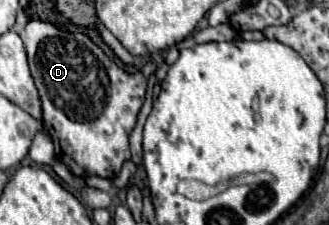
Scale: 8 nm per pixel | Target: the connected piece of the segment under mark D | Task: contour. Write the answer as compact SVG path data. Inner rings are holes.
M29 20L23 36L23 44L29 56L29 68L39 88L39 96L43 102L43 126L59 142L59 150L55 150L57 160L61 160L73 174L77 176L101 176L101 178L117 178L121 166L131 160L129 152L129 136L137 122L137 114L143 106L147 78L155 72L155 62L147 68L127 74L121 70L105 52L91 42L77 28L57 28L49 22Z

